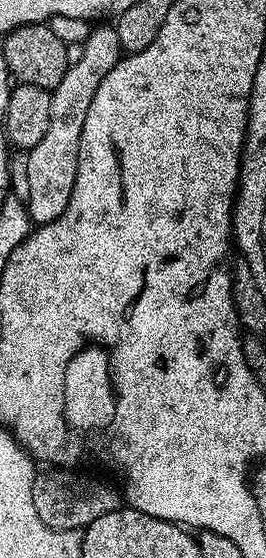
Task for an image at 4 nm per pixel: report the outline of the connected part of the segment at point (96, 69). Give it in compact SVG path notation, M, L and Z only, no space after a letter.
M97 24L92 27L89 38L79 46L81 55L74 57L69 63L63 80L50 93L51 100L51 124L47 124L47 132L43 140L35 144L28 151L25 162L25 194L27 199L27 213L30 223L44 224L63 216L67 204L71 200L71 192L75 188L75 172L79 168L79 140L83 132L83 120L87 120L87 108L91 108L91 100L95 100L95 92L99 92L99 84L103 84L103 76L115 68L115 64L123 57L121 41L116 25Z

